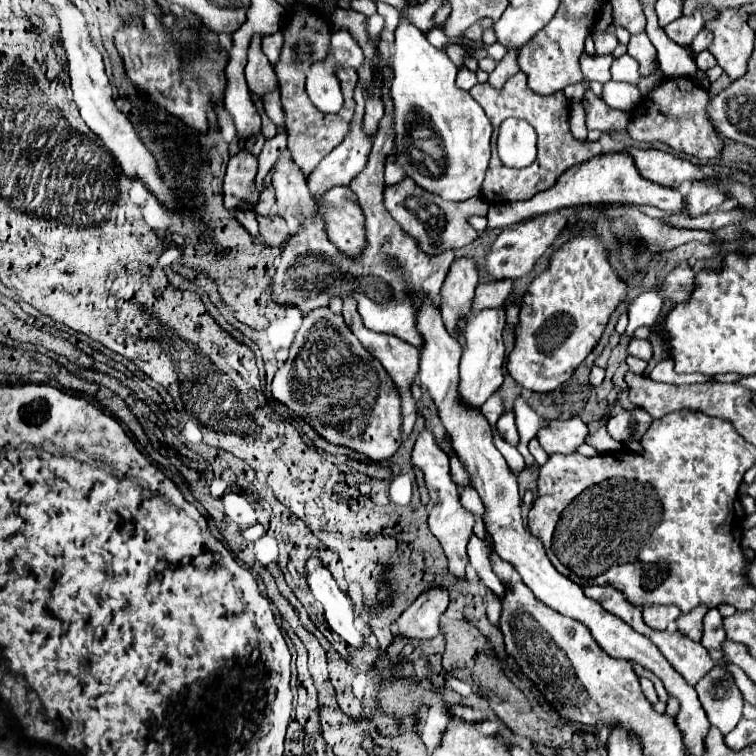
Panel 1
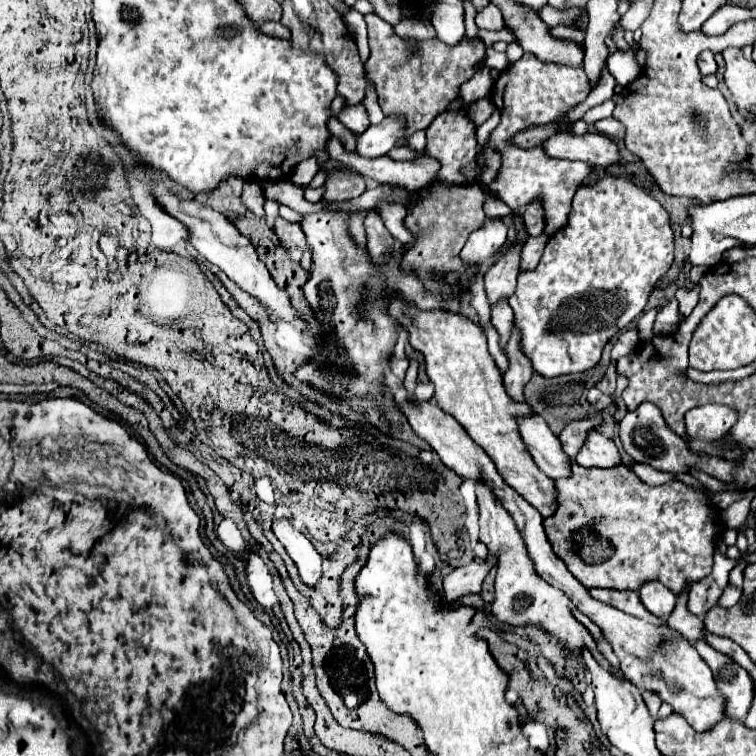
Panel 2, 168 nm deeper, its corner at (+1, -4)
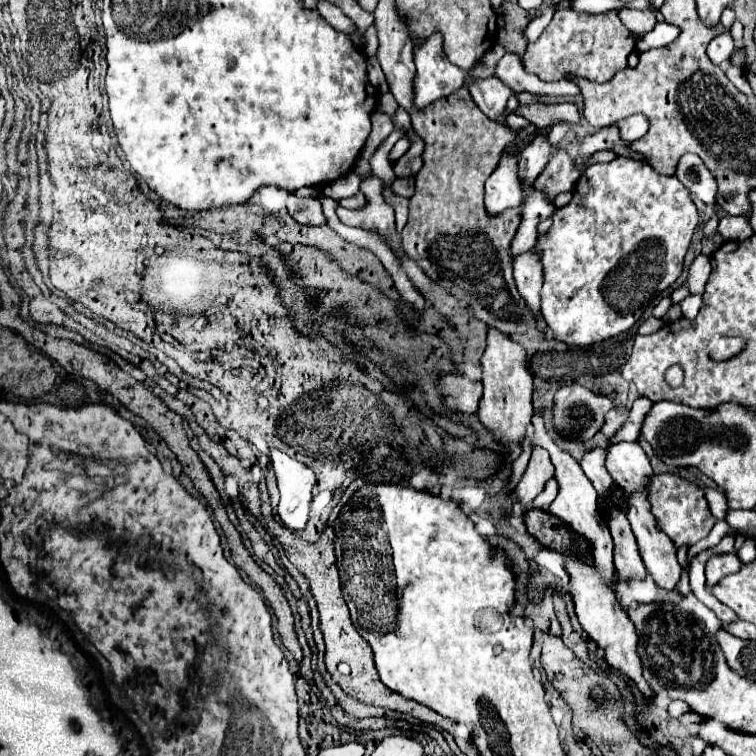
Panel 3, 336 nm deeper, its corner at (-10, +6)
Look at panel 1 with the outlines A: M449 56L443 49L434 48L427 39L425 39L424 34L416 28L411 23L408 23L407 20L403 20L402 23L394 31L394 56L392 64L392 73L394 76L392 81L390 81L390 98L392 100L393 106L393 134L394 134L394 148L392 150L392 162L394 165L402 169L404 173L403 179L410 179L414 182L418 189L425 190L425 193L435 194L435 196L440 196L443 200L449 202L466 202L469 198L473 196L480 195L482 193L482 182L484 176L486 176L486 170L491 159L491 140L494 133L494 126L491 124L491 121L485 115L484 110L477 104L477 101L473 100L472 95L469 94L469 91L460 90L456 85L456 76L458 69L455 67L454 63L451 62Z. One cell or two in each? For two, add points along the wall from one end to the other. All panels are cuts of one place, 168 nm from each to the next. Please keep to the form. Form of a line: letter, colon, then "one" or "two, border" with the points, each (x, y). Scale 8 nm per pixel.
A: one

